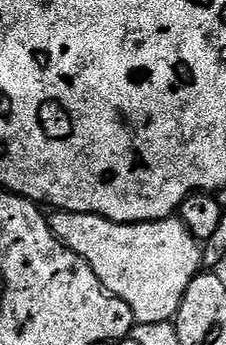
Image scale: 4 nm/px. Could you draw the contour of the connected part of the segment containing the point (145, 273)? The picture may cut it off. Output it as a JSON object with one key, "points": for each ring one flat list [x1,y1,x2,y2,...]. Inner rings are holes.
{"points":[[56,211,48,217,48,225,67,249,82,255,82,259,90,263,94,275,98,275,107,293,112,293,130,306,135,324,172,321,186,295,186,287,190,287,190,283,202,269,201,242,176,215,165,217,162,221,140,221,137,225,123,225,93,213]]}

